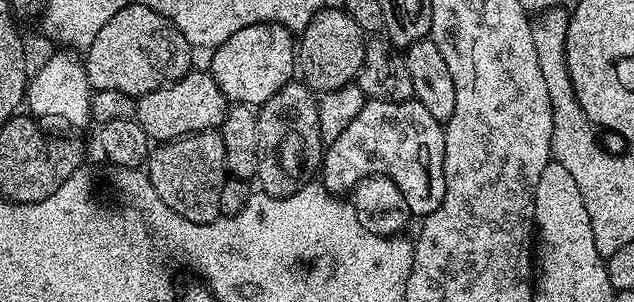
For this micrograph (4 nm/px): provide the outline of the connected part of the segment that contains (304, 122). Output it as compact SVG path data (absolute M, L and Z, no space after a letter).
M289 82L275 96L271 96L257 110L259 128L259 156L256 185L276 198L298 194L318 177L323 157L323 143L319 132L318 95L304 82Z

